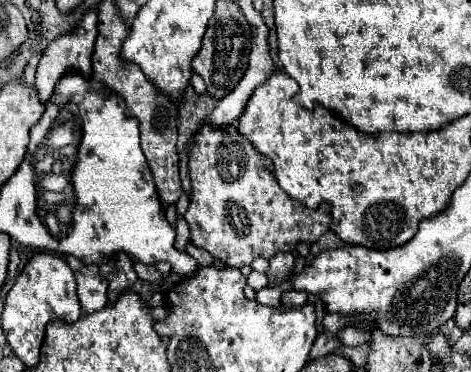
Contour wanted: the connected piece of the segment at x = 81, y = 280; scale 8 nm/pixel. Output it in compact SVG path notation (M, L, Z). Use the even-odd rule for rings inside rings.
M65 256L69 268L75 274L77 296L81 302L83 314L93 314L107 304L107 280L101 276L99 266L81 264L75 256Z

